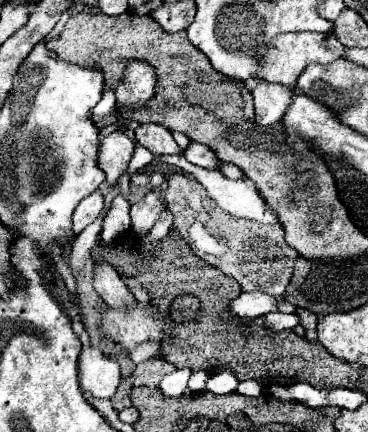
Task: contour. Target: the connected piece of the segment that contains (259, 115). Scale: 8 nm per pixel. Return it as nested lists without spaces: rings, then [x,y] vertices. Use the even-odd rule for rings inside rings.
[[[260,82],[260,94],[252,94],[256,106],[256,122],[260,126],[272,126],[280,122],[292,104],[294,92],[294,86]]]

